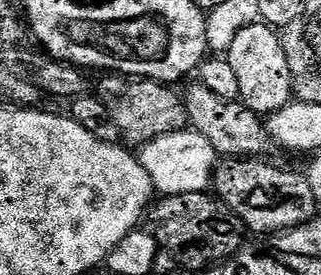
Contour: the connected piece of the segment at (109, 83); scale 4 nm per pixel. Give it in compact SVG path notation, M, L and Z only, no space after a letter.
M109 73L104 76L105 79L101 83L101 91L99 98L103 105L107 107L107 111L114 119L115 124L121 130L120 142L129 149L140 149L146 147L151 141L155 141L159 137L163 137L167 133L175 133L176 131L184 131L190 126L189 110L185 107L184 98L176 95L172 86L164 83L157 83L154 79L138 79L134 78L132 82L126 76L120 73Z

